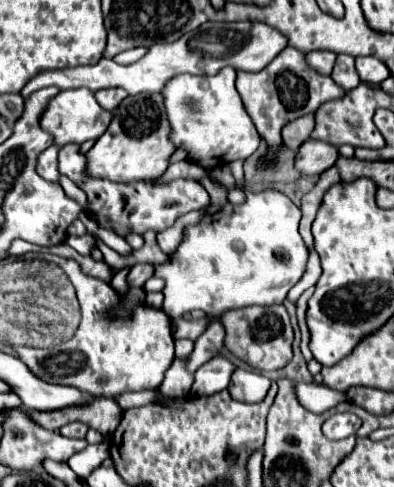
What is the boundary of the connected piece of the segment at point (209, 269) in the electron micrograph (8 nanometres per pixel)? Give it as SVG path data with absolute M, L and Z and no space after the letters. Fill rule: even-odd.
M265 188L261 192L249 192L241 206L231 210L231 204L225 204L215 214L205 214L199 224L185 226L183 240L177 246L175 254L163 264L155 266L155 276L165 280L163 288L163 312L173 320L181 318L189 310L203 310L209 316L219 316L233 308L245 306L265 306L265 304L283 304L287 292L301 280L309 250L297 230L301 210L279 190Z

